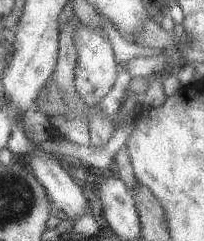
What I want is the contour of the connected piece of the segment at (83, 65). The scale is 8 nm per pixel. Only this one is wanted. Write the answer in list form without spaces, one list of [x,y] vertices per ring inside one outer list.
[[[80,21],[75,39],[77,59],[74,67],[73,87],[78,93],[78,98],[84,103],[84,106],[89,109],[91,106],[99,104],[101,99],[103,99],[113,87],[118,74],[118,63],[115,62],[111,44],[103,29],[92,30]]]

